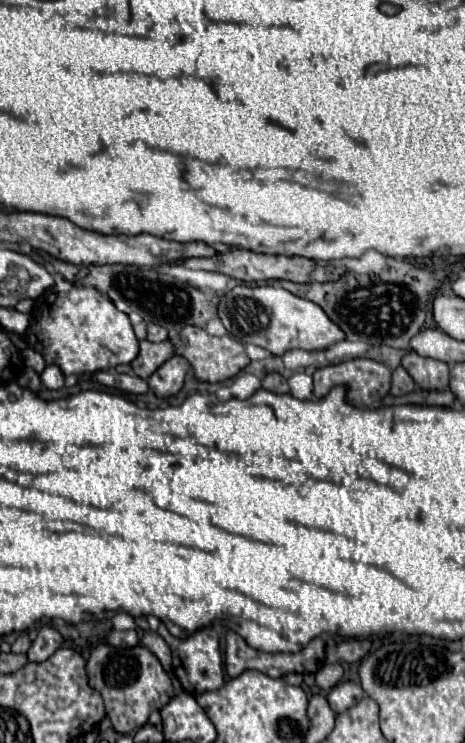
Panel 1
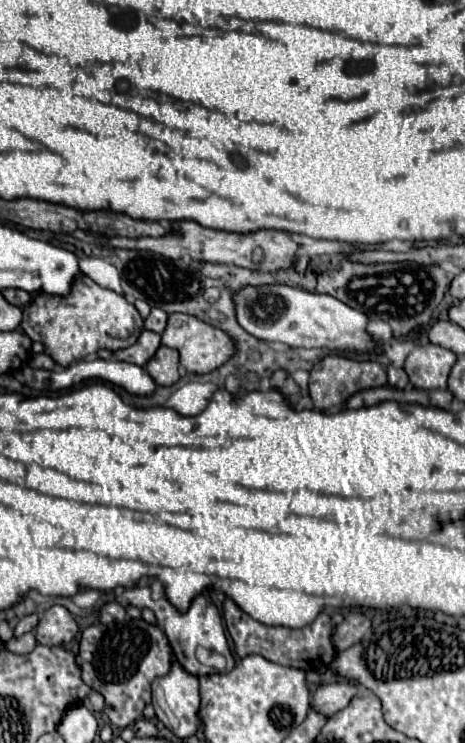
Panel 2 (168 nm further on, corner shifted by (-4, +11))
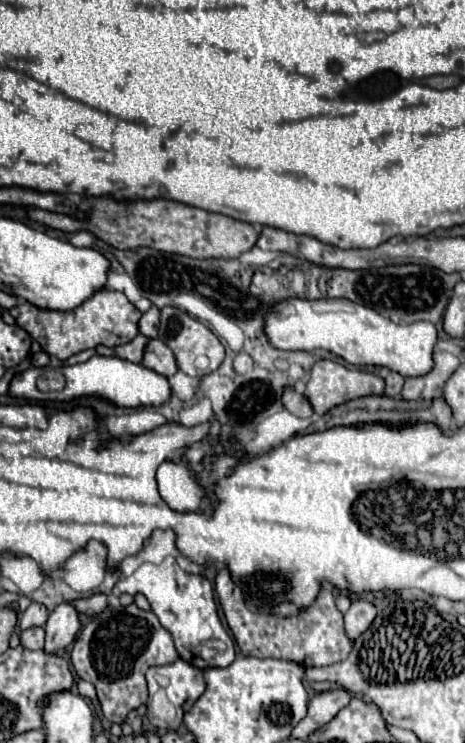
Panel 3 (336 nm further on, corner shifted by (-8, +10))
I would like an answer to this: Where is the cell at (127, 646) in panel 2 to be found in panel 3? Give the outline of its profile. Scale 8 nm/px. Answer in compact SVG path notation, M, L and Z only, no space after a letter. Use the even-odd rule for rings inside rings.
M135 604L129 606L107 606L95 616L77 636L71 650L73 672L91 682L97 690L97 700L109 722L125 722L129 710L145 704L147 682L145 672L151 666L171 664L179 658L173 638L153 612L141 610Z

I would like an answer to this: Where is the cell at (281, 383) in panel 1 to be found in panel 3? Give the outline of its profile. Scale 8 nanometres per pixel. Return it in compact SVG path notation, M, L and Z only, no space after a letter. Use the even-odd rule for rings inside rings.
M287 388L283 392L283 406L297 418L311 418L311 414L313 414L309 400L303 394L297 394L293 388Z

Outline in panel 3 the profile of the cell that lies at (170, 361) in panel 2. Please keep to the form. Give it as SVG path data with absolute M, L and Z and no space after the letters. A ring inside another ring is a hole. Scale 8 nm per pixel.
M157 338L149 340L147 342L147 350L143 354L143 362L141 362L145 368L151 368L167 378L171 378L175 372L177 372L177 362L175 362L175 356L173 352L169 350L169 346Z

